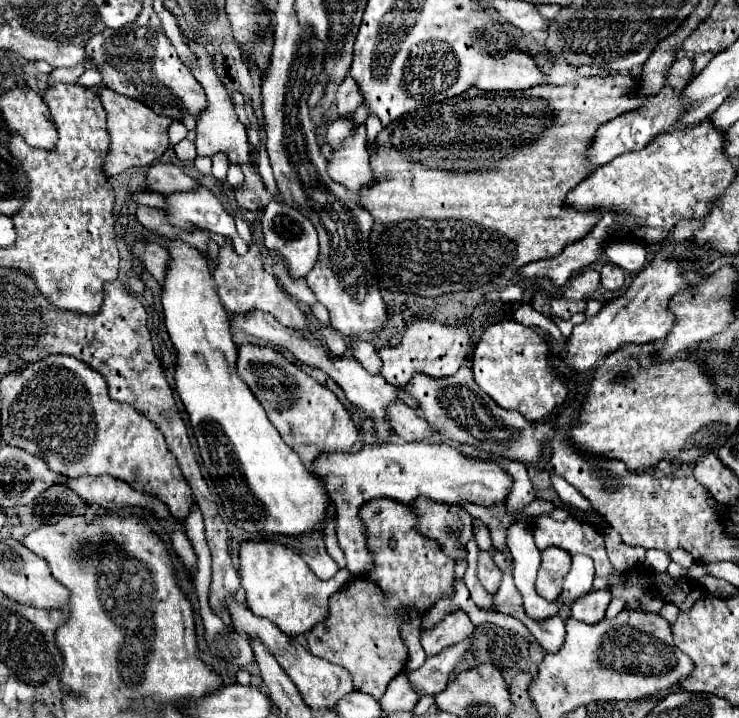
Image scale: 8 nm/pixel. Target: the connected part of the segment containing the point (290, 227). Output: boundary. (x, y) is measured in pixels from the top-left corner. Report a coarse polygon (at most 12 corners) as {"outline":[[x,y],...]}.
{"outline":[[268,202],[264,246],[306,276],[318,256],[318,234],[300,210]]}

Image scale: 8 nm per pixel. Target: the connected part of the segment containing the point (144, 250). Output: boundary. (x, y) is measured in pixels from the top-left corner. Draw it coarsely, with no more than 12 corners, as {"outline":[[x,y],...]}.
{"outline":[[156,242],[130,246],[150,276],[164,284],[168,252]]}

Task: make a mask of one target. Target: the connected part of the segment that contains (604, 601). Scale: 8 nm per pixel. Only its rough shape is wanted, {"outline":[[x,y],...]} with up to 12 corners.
{"outline":[[592,590],[580,596],[570,616],[582,622],[600,622],[612,592]]}

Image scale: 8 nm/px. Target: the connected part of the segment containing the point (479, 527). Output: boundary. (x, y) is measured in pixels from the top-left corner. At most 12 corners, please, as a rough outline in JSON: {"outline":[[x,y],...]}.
{"outline":[[473,520],[475,541],[482,551],[492,549],[492,540],[487,526]]}

